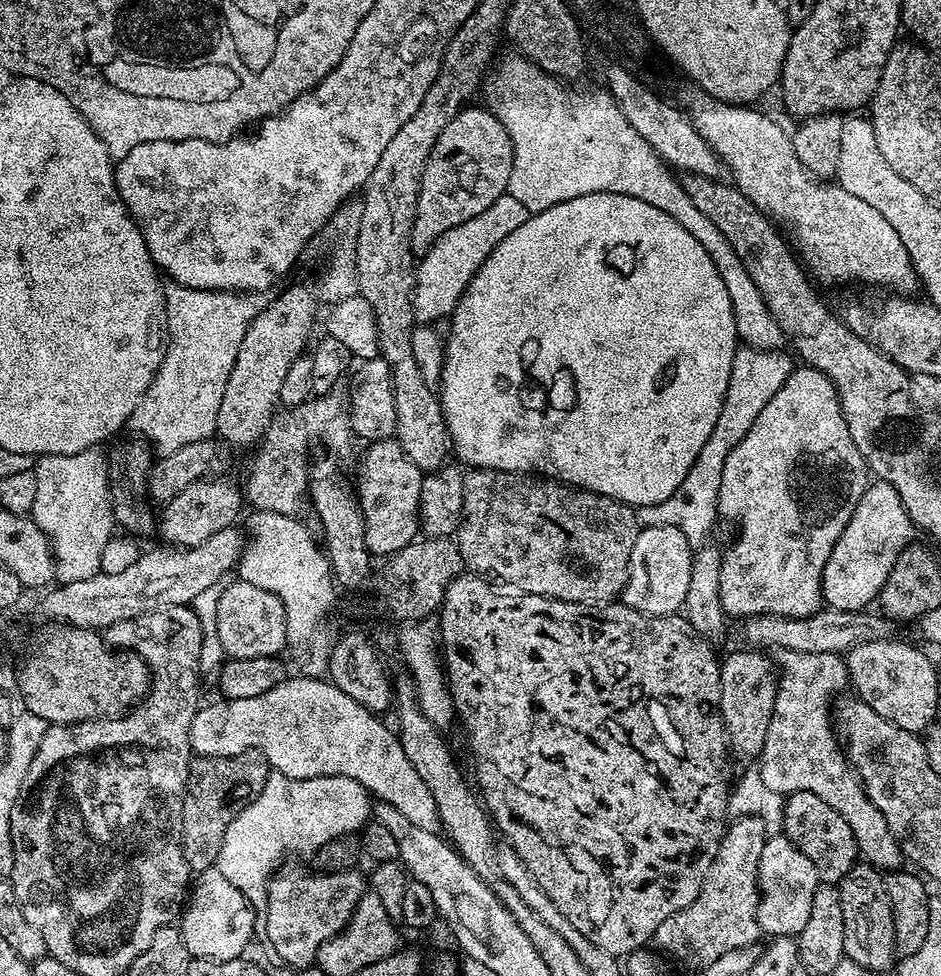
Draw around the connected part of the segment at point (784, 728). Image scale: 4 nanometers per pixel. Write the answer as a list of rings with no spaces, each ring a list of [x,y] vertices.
[[[783,649],[779,656],[774,714],[758,761],[762,780],[781,794],[798,790],[818,794],[826,806],[834,806],[834,810],[846,818],[850,830],[854,830],[859,855],[867,863],[881,870],[899,869],[900,841],[890,830],[886,818],[882,818],[882,810],[864,793],[864,785],[848,763],[834,731],[834,698],[850,684],[845,657],[839,652],[810,654],[788,649]]]

